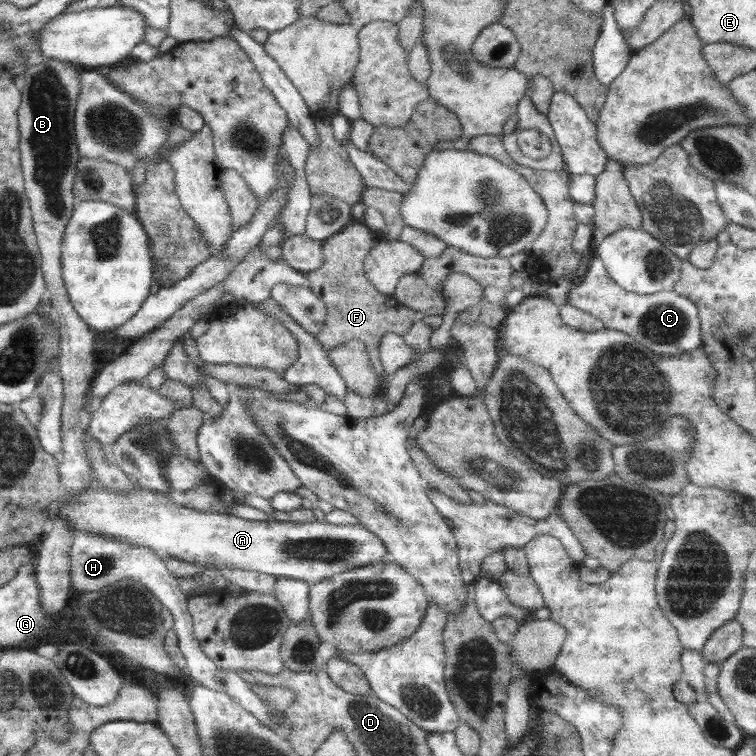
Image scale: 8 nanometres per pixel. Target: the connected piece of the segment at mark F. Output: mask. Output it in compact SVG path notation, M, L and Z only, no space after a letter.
M362 221L351 222L341 231L338 231L323 241L323 257L325 261L320 268L312 270L306 275L309 278L310 290L320 298L327 308L327 317L324 326L322 330L318 334L314 334L314 336L320 341L320 344L328 350L348 340L361 340L366 345L372 368L383 378L386 372L379 357L379 344L382 336L389 332L403 335L412 328L414 321L420 315L417 311L400 304L393 297L380 293L366 278L363 262L368 251L378 242L378 238L379 235L376 235L364 225Z

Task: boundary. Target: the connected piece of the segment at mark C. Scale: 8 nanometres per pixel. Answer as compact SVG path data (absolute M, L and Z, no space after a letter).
M592 258L590 269L579 284L572 285L567 303L603 322L606 328L628 334L649 348L654 355L680 356L701 345L701 320L698 307L675 291L635 294L618 286L608 274L602 260Z

